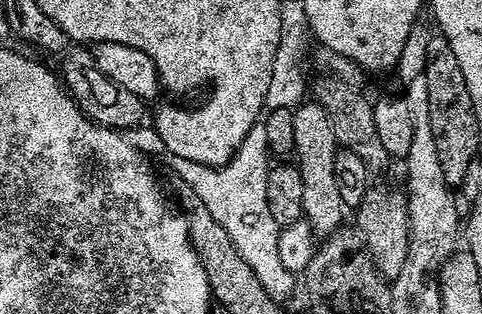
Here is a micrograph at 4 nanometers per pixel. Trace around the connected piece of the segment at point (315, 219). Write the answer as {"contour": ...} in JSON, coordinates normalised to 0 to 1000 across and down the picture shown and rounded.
{"contour":[[[649,315],[629,322],[610,347],[606,395],[614,430],[608,497],[622,545],[622,570],[631,570],[627,685],[643,713],[654,758],[674,761],[705,726],[712,713],[710,675],[720,675],[722,666],[710,643],[705,596],[697,596],[697,494],[705,465],[672,341]]]}

